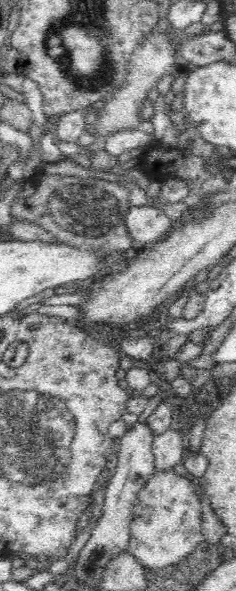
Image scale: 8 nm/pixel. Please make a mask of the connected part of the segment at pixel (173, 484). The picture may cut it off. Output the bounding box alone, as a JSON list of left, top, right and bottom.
[127,470,204,571]

